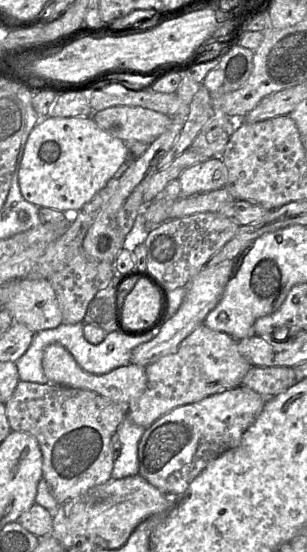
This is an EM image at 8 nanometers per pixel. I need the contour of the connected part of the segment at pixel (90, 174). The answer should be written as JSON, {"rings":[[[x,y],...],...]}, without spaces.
{"rings":[[[47,116],[40,119],[27,139],[18,175],[20,191],[26,201],[37,207],[73,214],[90,202],[128,161],[126,143],[101,129],[92,117]]]}

